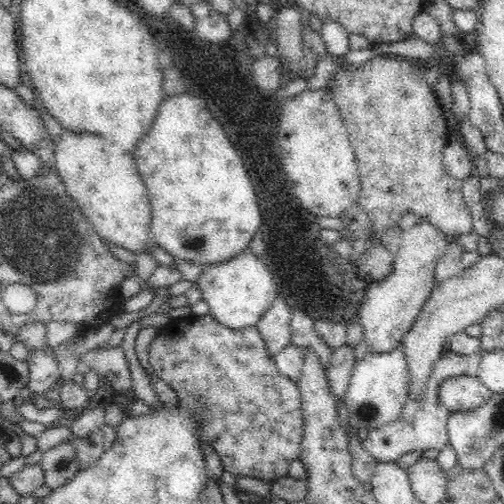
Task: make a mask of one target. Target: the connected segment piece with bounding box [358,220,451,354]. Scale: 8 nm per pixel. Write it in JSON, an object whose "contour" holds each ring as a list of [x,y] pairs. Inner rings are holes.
{"contour":[[[424,220],[411,229],[403,230],[400,238],[401,245],[394,254],[392,271],[384,280],[372,284],[358,311],[364,327],[363,341],[372,353],[391,352],[412,329],[436,288],[436,266],[451,241],[449,236]]]}

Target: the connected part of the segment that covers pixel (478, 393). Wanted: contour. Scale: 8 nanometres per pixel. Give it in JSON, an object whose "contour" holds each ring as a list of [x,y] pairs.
{"contour":[[[450,376],[437,388],[440,403],[451,414],[479,408],[492,394],[477,376]]]}

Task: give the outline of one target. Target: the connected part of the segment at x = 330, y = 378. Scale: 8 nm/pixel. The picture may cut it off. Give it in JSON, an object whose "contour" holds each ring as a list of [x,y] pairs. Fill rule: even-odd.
{"contour":[[[346,344],[334,349],[330,366],[325,369],[327,382],[331,386],[330,390],[340,399],[345,396],[344,392],[348,390],[354,367],[358,362],[355,347]]]}

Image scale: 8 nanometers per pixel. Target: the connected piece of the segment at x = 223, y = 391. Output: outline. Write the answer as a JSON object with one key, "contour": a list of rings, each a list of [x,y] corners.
{"contour":[[[212,315],[204,317],[191,318],[186,320],[176,320],[168,326],[163,327],[158,332],[158,337],[150,344],[149,365],[152,366],[153,374],[160,380],[163,380],[177,394],[182,407],[202,407],[204,411],[205,421],[202,424],[203,440],[212,446],[212,450],[220,456],[222,460],[223,470],[234,474],[236,478],[248,476],[248,478],[256,478],[256,480],[274,481],[282,477],[288,477],[290,464],[298,459],[301,451],[302,439],[304,436],[304,417],[302,417],[302,397],[298,385],[293,380],[282,375],[275,365],[275,360],[270,357],[266,343],[262,339],[262,334],[256,327],[247,327],[239,329],[227,328],[219,324]]]}

